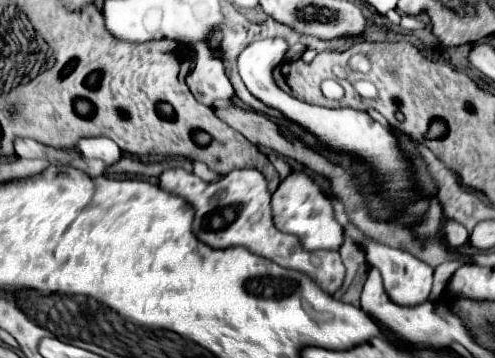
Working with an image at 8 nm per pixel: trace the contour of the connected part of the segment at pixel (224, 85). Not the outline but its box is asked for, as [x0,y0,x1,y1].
[186,41,234,105]

